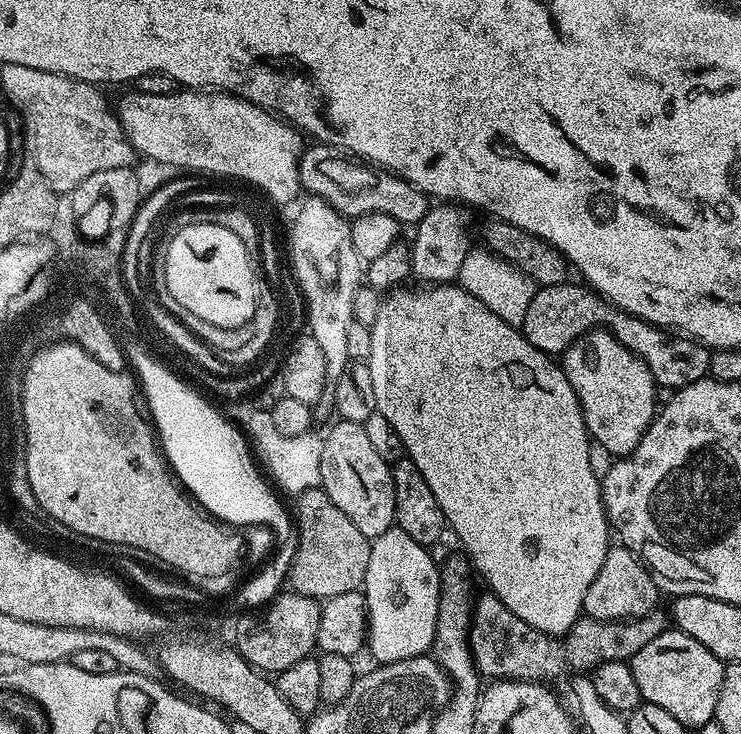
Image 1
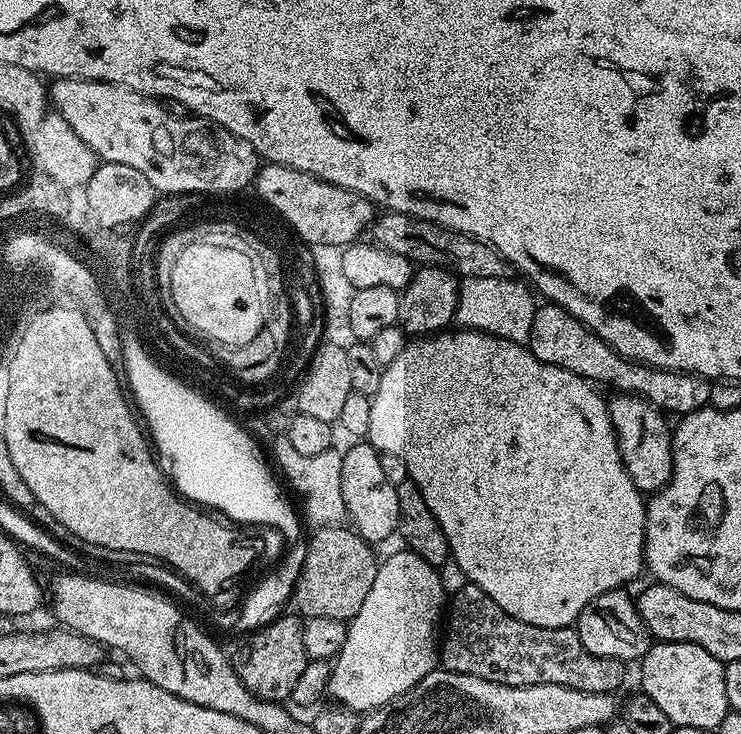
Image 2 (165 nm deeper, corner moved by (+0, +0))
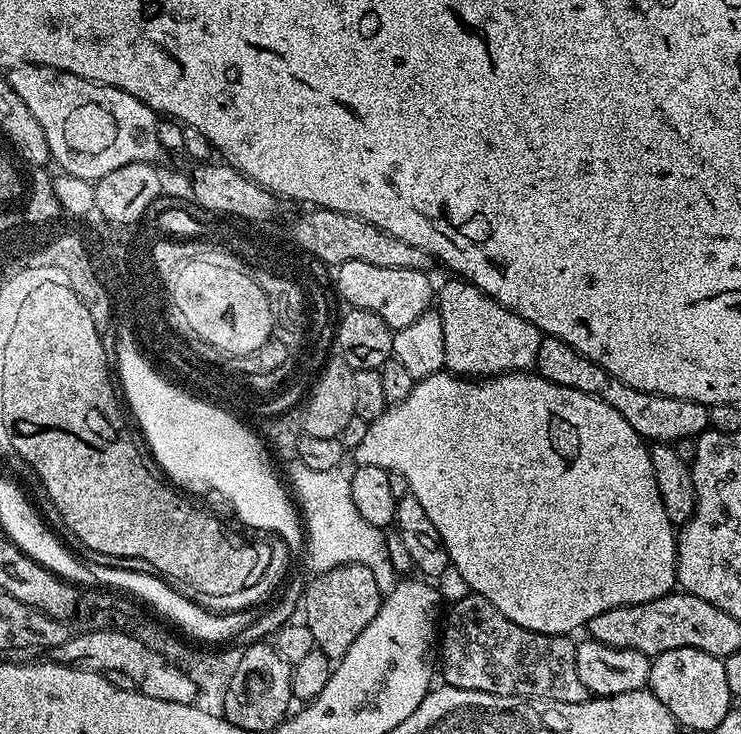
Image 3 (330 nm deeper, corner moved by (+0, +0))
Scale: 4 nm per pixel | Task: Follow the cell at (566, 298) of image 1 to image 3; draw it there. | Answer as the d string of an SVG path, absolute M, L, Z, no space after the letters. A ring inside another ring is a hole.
M544 336L541 339L534 368L542 378L558 386L570 386L591 396L599 396L607 404L614 406L614 410L618 410L618 414L622 414L622 418L626 418L626 422L630 422L637 435L644 437L645 441L691 440L709 431L709 405L690 402L686 398L660 396L657 392L643 392L634 386L626 386L622 378L614 378L614 374L610 374L556 336Z

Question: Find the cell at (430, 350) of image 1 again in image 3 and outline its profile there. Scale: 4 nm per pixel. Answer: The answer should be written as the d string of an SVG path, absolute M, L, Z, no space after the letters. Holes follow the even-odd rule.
M441 370L415 381L408 396L402 403L393 404L385 408L384 413L378 419L371 421L366 430L366 438L362 438L362 442L358 442L358 446L351 449L350 456L356 459L355 463L357 465L365 464L366 466L398 470L398 474L404 475L410 495L418 498L418 502L422 502L422 510L426 510L426 514L430 517L430 522L434 522L434 530L438 530L438 534L442 538L444 549L448 552L449 565L454 569L454 572L456 568L457 574L469 584L467 587L471 591L477 592L479 596L486 598L494 606L498 606L498 610L502 610L502 614L506 614L506 618L510 618L510 622L518 622L518 626L522 626L526 630L534 630L542 634L554 634L555 636L572 634L575 633L575 628L583 629L594 618L598 618L598 614L606 614L606 610L614 610L618 606L650 602L654 598L662 598L667 592L671 592L677 587L676 538L678 532L666 514L666 506L662 506L662 494L658 494L658 482L654 478L654 466L652 465L652 453L649 445L644 437L637 435L634 426L630 426L630 422L626 422L626 418L622 418L622 414L618 414L618 410L614 410L614 406L610 406L599 396L591 396L582 390L574 390L570 386L558 386L554 382L542 378L532 370L502 372L498 376L485 376L483 378L465 378L447 370Z

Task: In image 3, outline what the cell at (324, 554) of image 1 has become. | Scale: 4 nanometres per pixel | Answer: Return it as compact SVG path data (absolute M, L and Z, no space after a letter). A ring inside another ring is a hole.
M343 564L329 572L319 573L317 580L307 581L302 595L303 623L308 625L310 634L314 634L316 647L326 654L329 660L339 661L350 650L354 638L374 622L374 614L378 614L382 591L380 580L361 564Z

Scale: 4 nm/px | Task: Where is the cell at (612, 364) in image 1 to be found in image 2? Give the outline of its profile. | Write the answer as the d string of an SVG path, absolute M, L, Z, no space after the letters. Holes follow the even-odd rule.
M616 394L608 400L608 413L618 438L622 462L638 490L645 494L659 492L672 477L672 433L665 413L649 400L631 394Z

